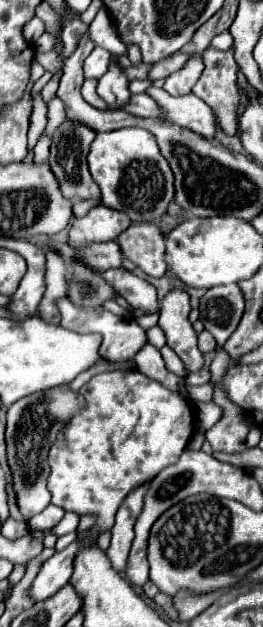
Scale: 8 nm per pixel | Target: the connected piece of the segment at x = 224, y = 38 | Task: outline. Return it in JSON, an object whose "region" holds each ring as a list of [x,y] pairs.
{"region":[[[221,32],[219,36],[215,36],[215,38],[213,38],[211,46],[213,46],[213,48],[217,48],[217,50],[229,50],[229,48],[233,46],[233,38],[231,38],[231,34],[229,34],[229,32]]]}

